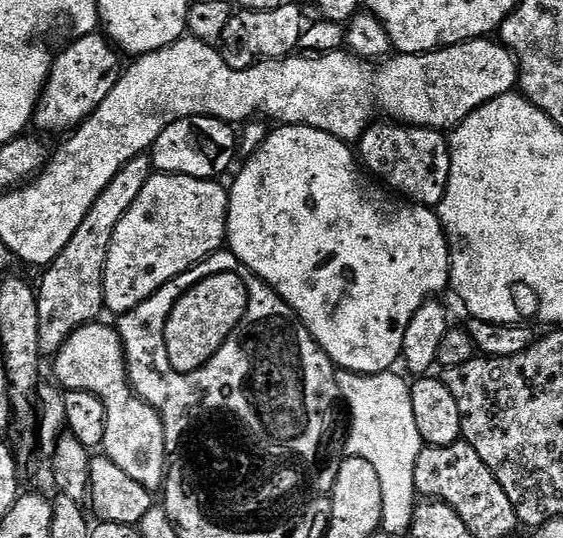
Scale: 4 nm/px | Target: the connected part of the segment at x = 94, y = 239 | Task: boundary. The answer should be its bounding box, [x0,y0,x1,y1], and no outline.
[37,155,155,355]

